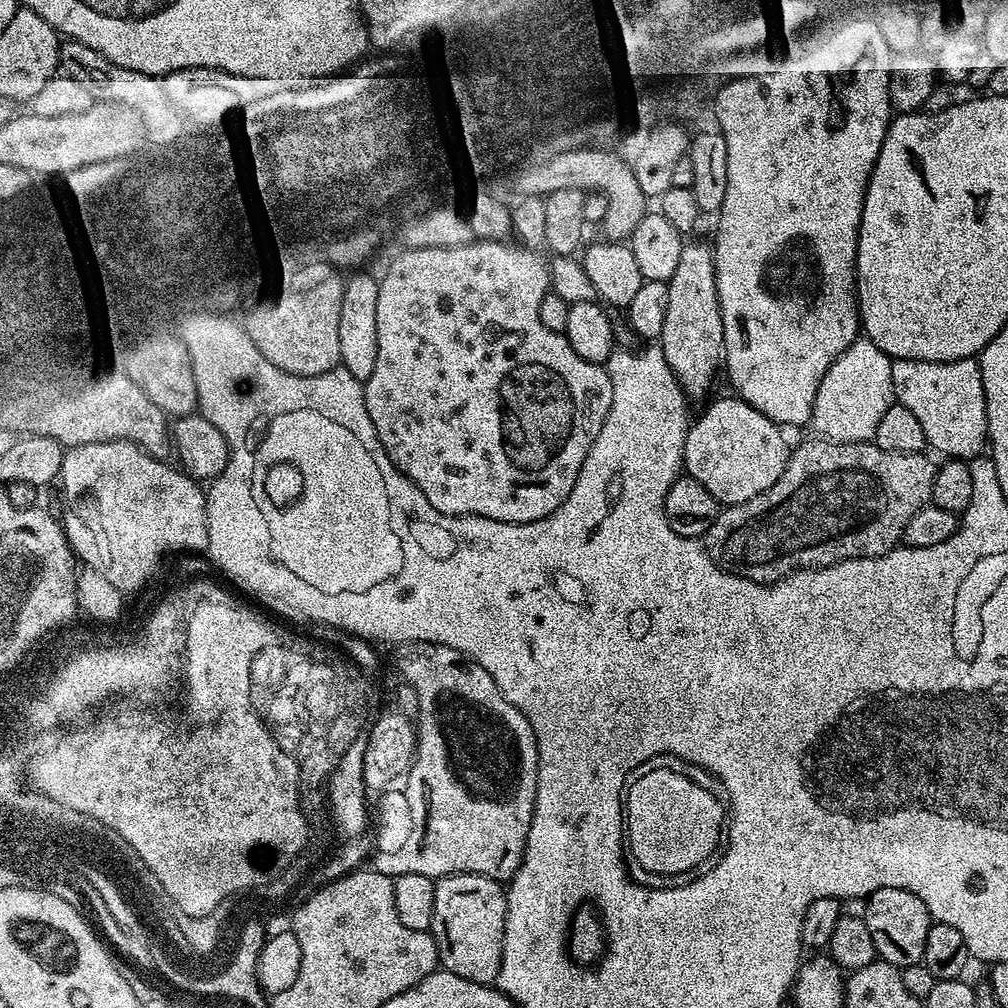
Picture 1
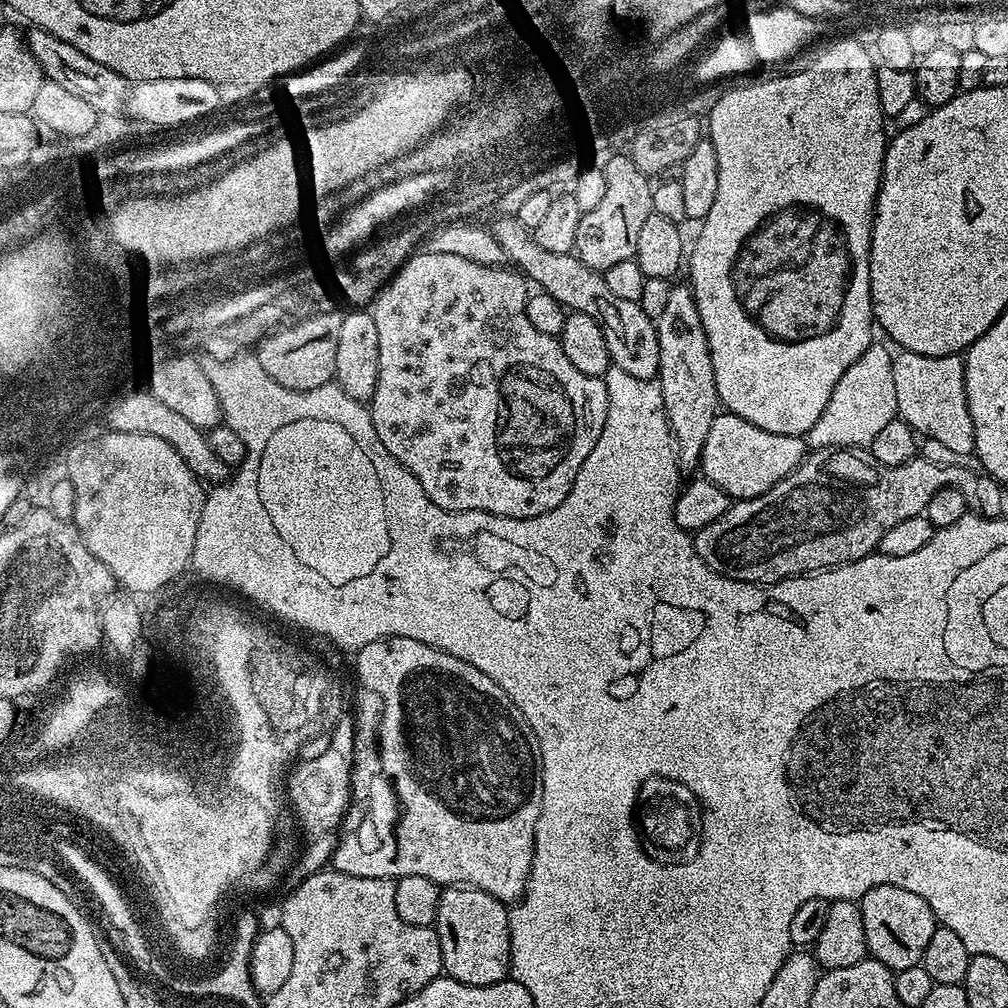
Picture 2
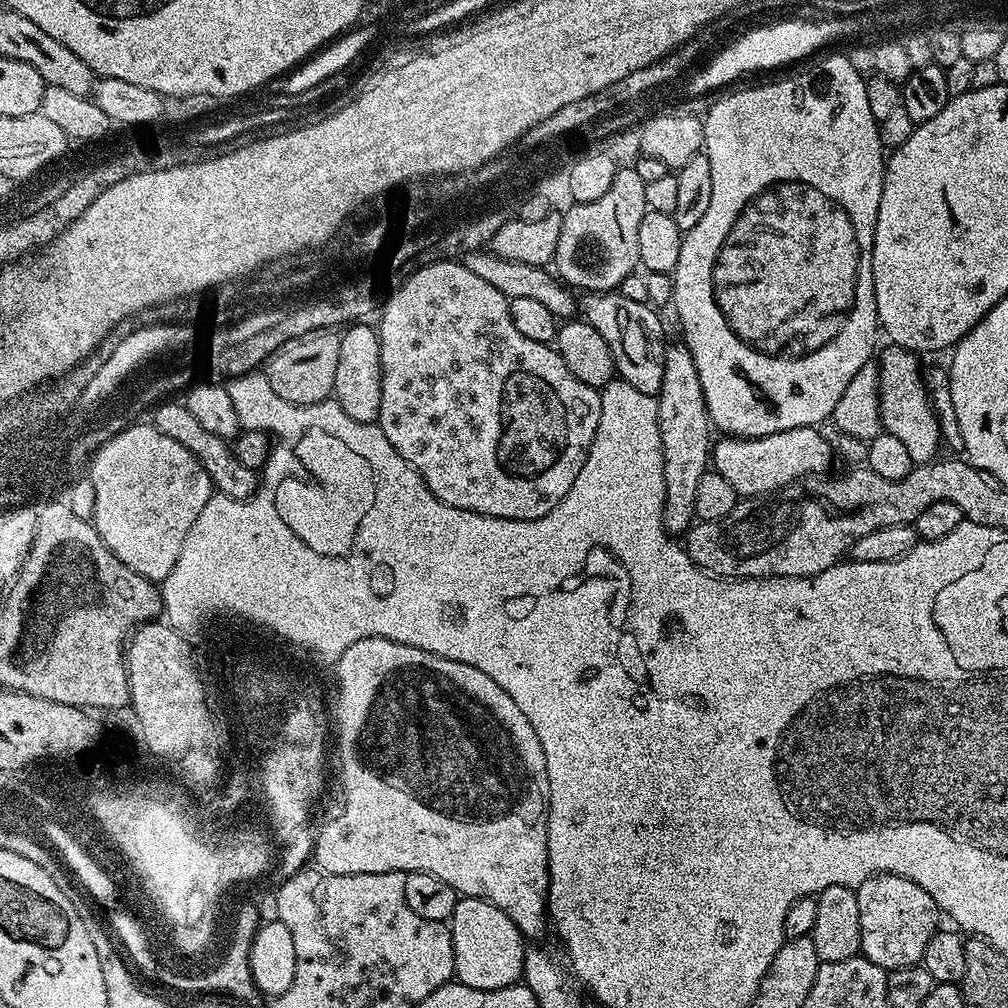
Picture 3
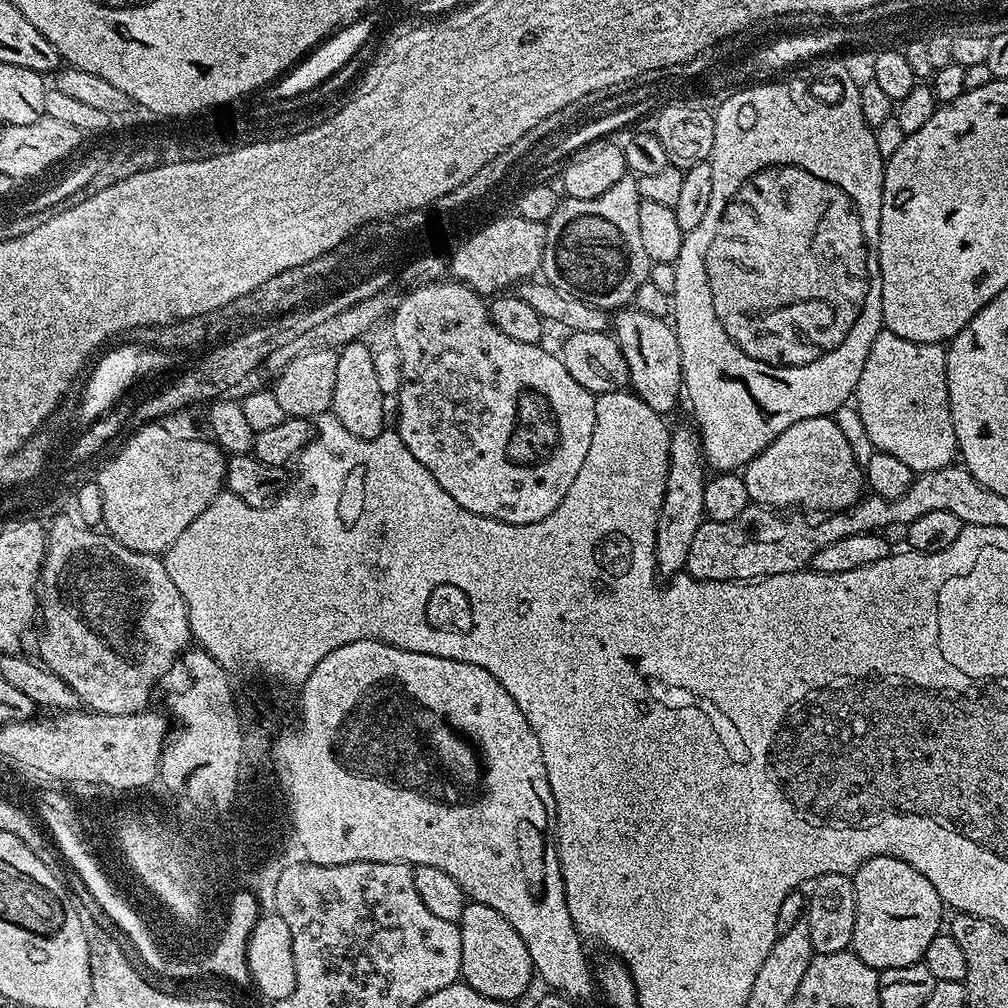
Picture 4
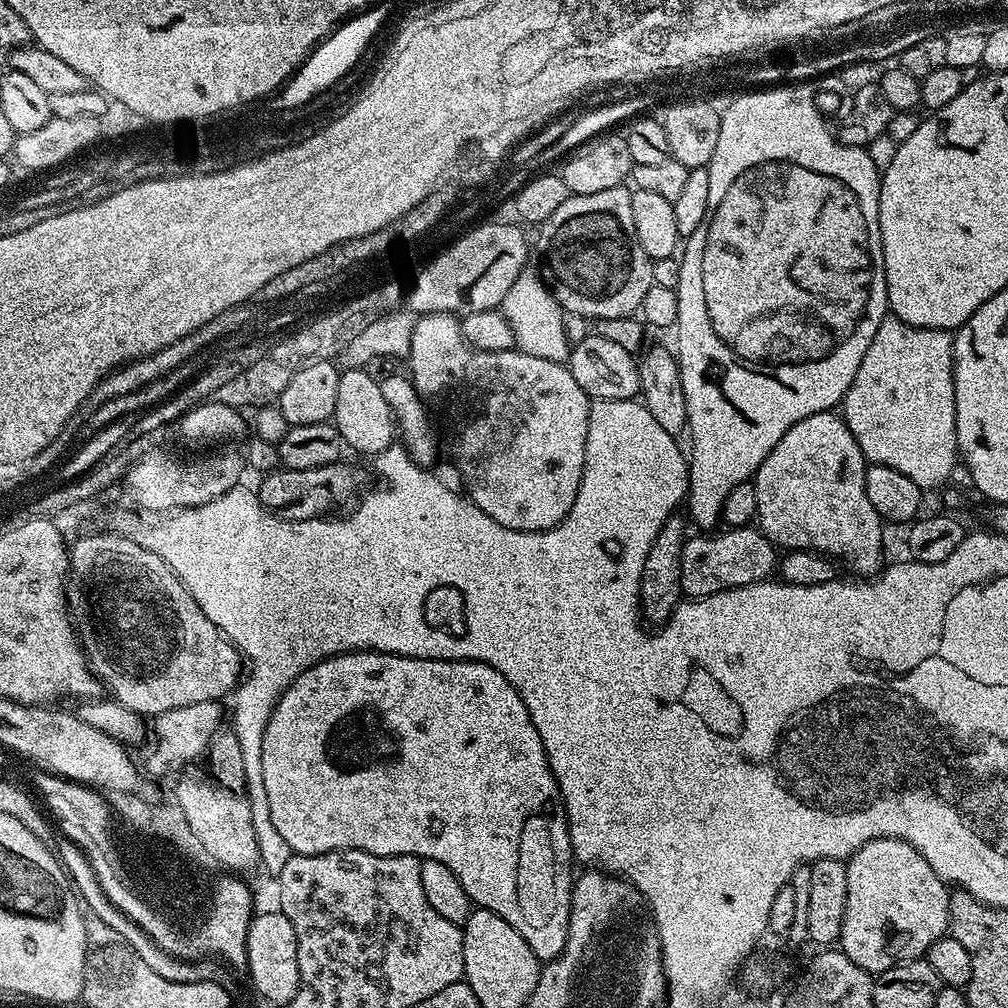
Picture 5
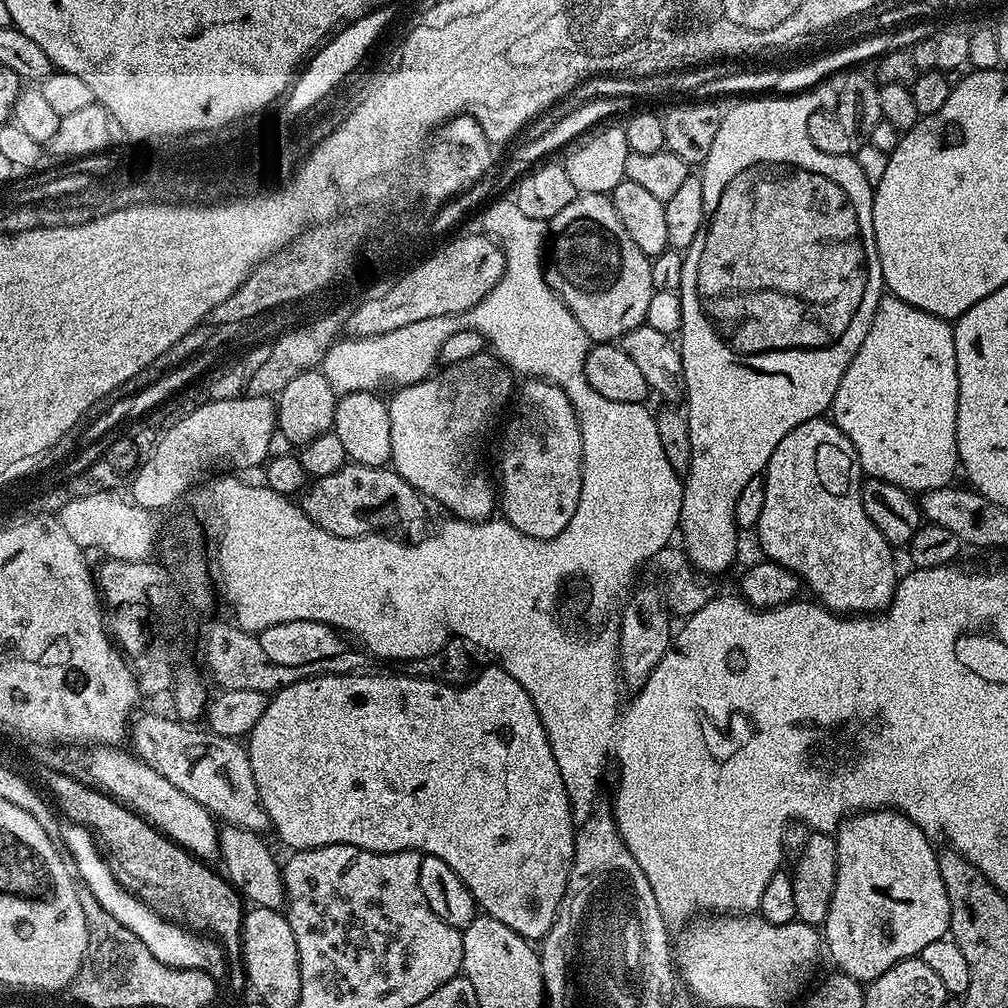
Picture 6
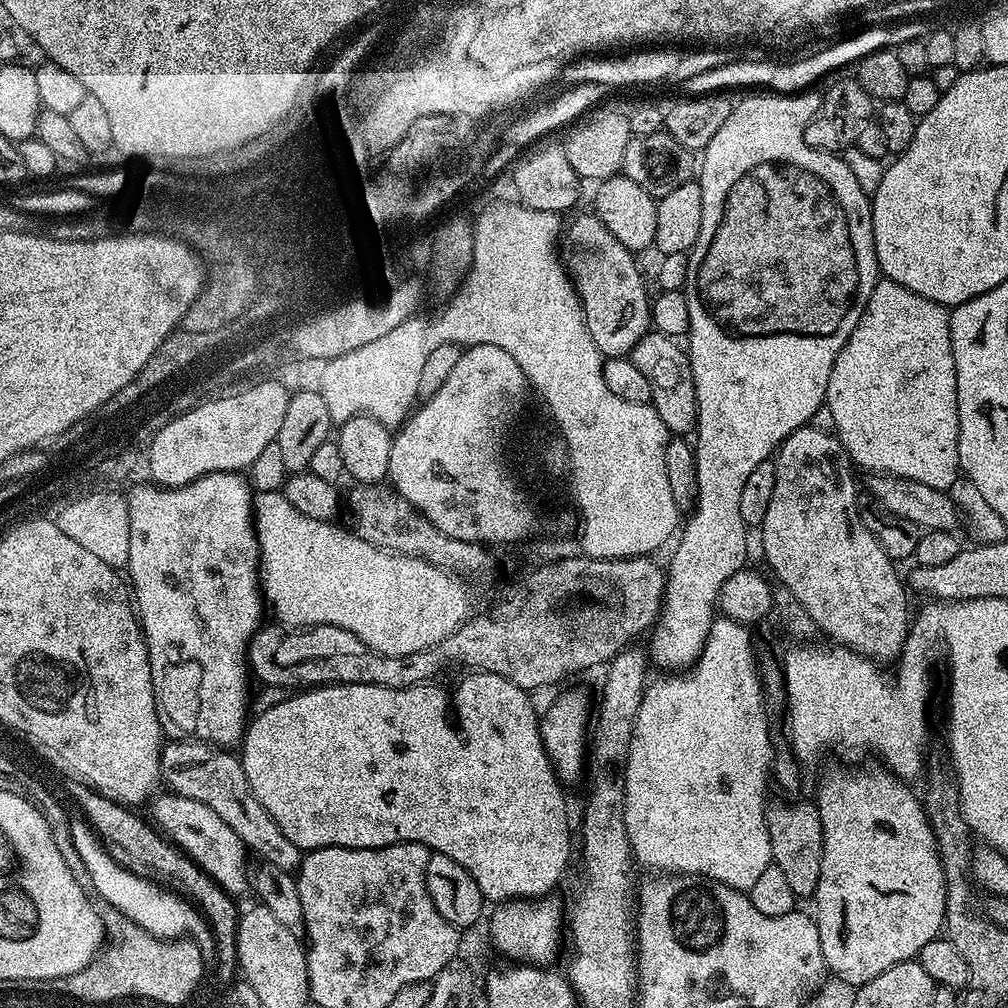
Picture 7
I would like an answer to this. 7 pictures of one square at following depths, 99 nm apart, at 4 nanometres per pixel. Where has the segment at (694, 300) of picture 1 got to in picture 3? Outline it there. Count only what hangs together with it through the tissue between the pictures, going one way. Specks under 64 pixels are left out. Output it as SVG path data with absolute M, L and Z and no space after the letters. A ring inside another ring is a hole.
M682 342L669 343L664 349L664 373L662 386L656 396L656 405L666 478L662 522L669 534L684 534L696 520L694 497L698 478L702 478L702 474L710 468L714 429L712 421L708 418L706 398L702 394L702 382L698 379L698 368L694 366L690 350Z

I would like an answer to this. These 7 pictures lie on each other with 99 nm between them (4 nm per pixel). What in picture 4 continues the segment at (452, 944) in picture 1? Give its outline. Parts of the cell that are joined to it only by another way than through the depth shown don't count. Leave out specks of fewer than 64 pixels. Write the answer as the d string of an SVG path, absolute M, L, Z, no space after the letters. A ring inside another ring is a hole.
M475 902L465 903L459 925L463 983L478 990L478 994L486 994L486 998L515 1002L534 981L530 950L526 950L526 942L522 942L518 930L514 930L514 926L510 926L510 922L506 922L498 910L490 910L490 906Z

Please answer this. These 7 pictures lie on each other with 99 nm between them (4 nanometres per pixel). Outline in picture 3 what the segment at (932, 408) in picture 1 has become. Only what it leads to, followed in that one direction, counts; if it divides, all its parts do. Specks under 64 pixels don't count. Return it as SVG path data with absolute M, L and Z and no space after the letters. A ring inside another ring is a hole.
M888 346L878 356L880 370L880 423L883 431L894 434L906 446L906 454L910 454L913 465L926 464L937 459L940 448L940 430L947 444L961 449L961 430L958 429L957 415L950 400L950 388L947 371L934 368L928 376L928 388L924 385L924 376L920 373L921 357L904 348ZM928 392L932 404L928 401ZM937 416L937 417L936 417Z

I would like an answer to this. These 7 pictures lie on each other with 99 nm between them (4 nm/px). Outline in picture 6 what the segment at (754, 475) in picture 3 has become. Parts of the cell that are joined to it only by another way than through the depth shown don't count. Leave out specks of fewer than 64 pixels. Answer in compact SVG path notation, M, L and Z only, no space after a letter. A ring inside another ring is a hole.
M817 418L802 422L802 426L794 426L794 430L790 430L790 434L786 434L786 438L778 442L767 468L762 473L762 479L766 498L762 501L762 518L758 518L754 535L760 539L760 548L765 552L763 555L774 561L775 564L786 566L786 570L799 576L806 585L807 591L809 588L813 592L811 595L831 612L837 614L879 614L883 612L896 596L898 571L896 572L896 564L892 561L893 545L889 544L887 538L880 533L878 526L874 526L874 522L870 520L862 504L860 497L862 469L858 454L854 450L854 442L850 442L850 438L846 438L846 434L842 434L840 427L832 423L831 419Z

